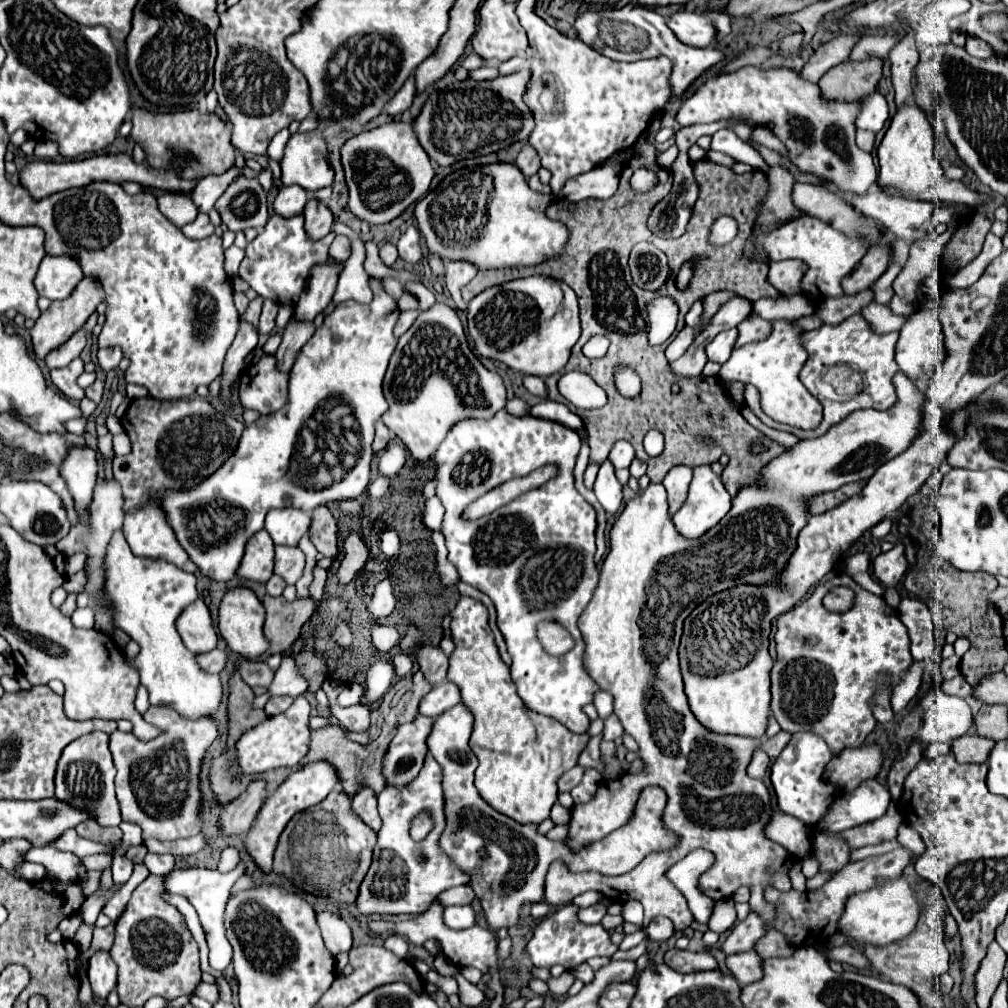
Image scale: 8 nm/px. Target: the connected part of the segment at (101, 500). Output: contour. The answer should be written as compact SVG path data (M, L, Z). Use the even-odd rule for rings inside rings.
M115 478L111 480L101 480L95 486L93 492L93 504L91 504L91 524L89 526L75 526L69 530L69 534L57 544L59 550L83 550L85 554L89 554L89 566L87 566L87 578L89 578L89 586L87 586L87 594L91 598L95 598L99 594L101 582L103 582L103 574L101 574L101 562L105 556L105 546L111 538L111 534L123 526L123 494L121 494L121 486Z

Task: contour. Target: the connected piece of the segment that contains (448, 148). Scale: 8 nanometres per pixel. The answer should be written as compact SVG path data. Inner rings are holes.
M519 70L487 82L469 78L465 82L453 82L445 90L431 92L413 124L413 130L429 158L441 166L449 166L527 140L533 132L533 112L523 102L527 82L529 70Z

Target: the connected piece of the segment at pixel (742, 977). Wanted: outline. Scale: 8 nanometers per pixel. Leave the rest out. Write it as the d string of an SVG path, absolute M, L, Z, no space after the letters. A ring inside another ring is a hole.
M747 950L747 952L741 952L741 954L727 956L725 964L727 964L731 976L739 982L739 986L757 982L763 974L761 972L761 958L755 950Z

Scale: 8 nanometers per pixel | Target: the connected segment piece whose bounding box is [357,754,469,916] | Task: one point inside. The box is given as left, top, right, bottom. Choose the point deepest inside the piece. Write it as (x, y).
(405, 877)

